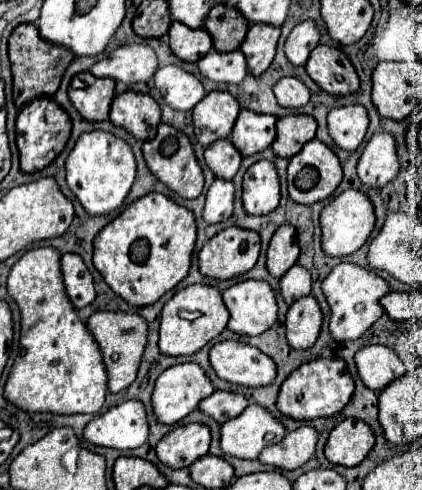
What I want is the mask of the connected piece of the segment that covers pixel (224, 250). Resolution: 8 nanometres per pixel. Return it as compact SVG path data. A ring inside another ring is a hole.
M239 226L217 232L199 252L199 270L203 276L229 280L249 272L259 258L259 234Z

